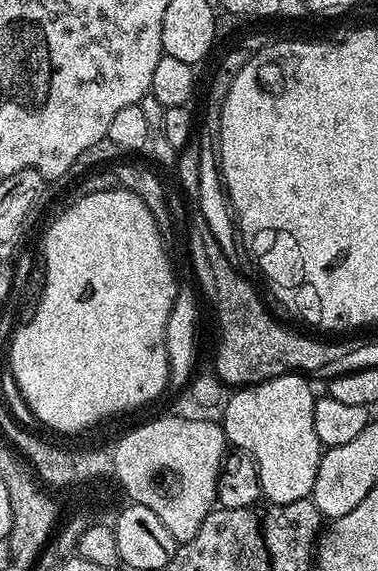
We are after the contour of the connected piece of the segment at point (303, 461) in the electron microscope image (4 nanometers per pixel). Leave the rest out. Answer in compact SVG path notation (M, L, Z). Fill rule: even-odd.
M284 374L271 380L262 380L260 384L243 386L232 391L235 393L226 397L221 408L221 423L223 433L227 435L228 445L234 446L240 452L247 452L254 458L262 499L273 504L288 504L308 499L323 457L324 449L317 438L317 429L313 426L317 392L311 389L307 380L310 379L303 374Z

